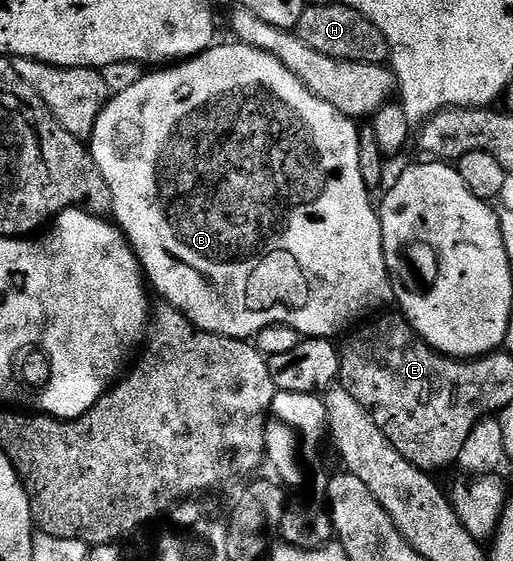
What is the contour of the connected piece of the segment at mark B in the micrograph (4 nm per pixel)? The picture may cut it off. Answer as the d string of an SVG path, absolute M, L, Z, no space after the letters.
M219 43L217 46L209 47L205 52L201 52L199 56L185 62L178 62L173 66L166 66L161 70L151 71L154 72L151 76L150 73L143 75L142 79L134 81L134 84L128 90L111 95L107 99L106 107L102 109L101 114L96 118L94 132L88 137L88 147L90 157L96 162L96 166L106 183L106 189L110 191L110 210L113 223L122 229L123 236L126 237L126 241L134 249L134 254L138 257L138 263L142 266L149 287L153 291L155 288L162 295L159 297L165 303L171 304L176 311L183 312L194 323L195 328L203 332L211 332L217 336L231 336L237 340L250 340L257 337L258 332L264 330L269 324L286 324L290 328L294 328L298 332L299 337L302 338L335 338L334 336L338 335L341 337L347 331L345 328L349 324L355 323L354 325L357 325L359 322L365 321L371 314L382 310L377 310L377 308L384 307L386 303L391 303L392 300L392 285L390 274L386 270L386 255L384 254L384 242L382 241L382 222L379 213L376 211L375 201L374 204L370 201L370 196L372 196L371 189L366 187L364 178L360 178L359 125L354 125L357 123L351 117L340 114L340 110L336 110L336 106L324 102L324 98L313 96L302 85L300 78L296 78L296 74L292 74L292 70L285 68L272 54L268 54L264 50L256 50L247 44L229 43L222 45Z

